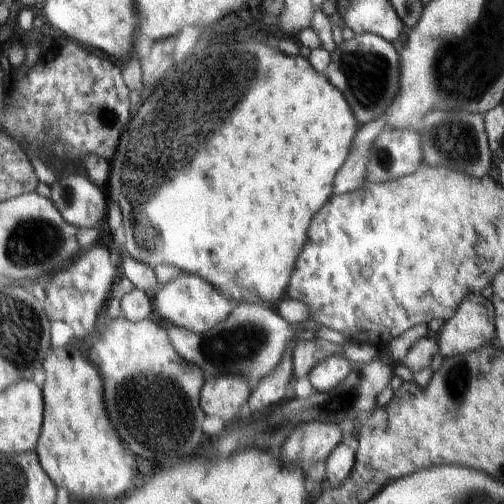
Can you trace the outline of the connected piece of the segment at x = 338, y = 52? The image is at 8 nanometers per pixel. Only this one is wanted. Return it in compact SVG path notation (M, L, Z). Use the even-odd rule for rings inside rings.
M360 33L336 44L331 52L326 78L344 95L361 126L376 120L394 100L399 87L400 59L391 42L372 33Z

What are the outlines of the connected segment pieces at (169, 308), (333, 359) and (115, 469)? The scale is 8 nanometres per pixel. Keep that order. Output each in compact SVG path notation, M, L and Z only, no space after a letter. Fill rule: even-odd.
M182 272L174 280L159 285L150 296L155 317L160 322L176 325L196 334L210 330L219 322L226 320L231 311L231 301L224 298L207 280L190 273Z
M332 355L322 359L307 375L317 391L329 392L336 388L351 371L347 356Z
M66 344L44 360L44 374L43 425L35 450L44 472L56 486L66 486L73 500L78 496L82 502L92 502L122 494L130 486L132 468L124 462L122 440L104 410L99 370L74 344Z

